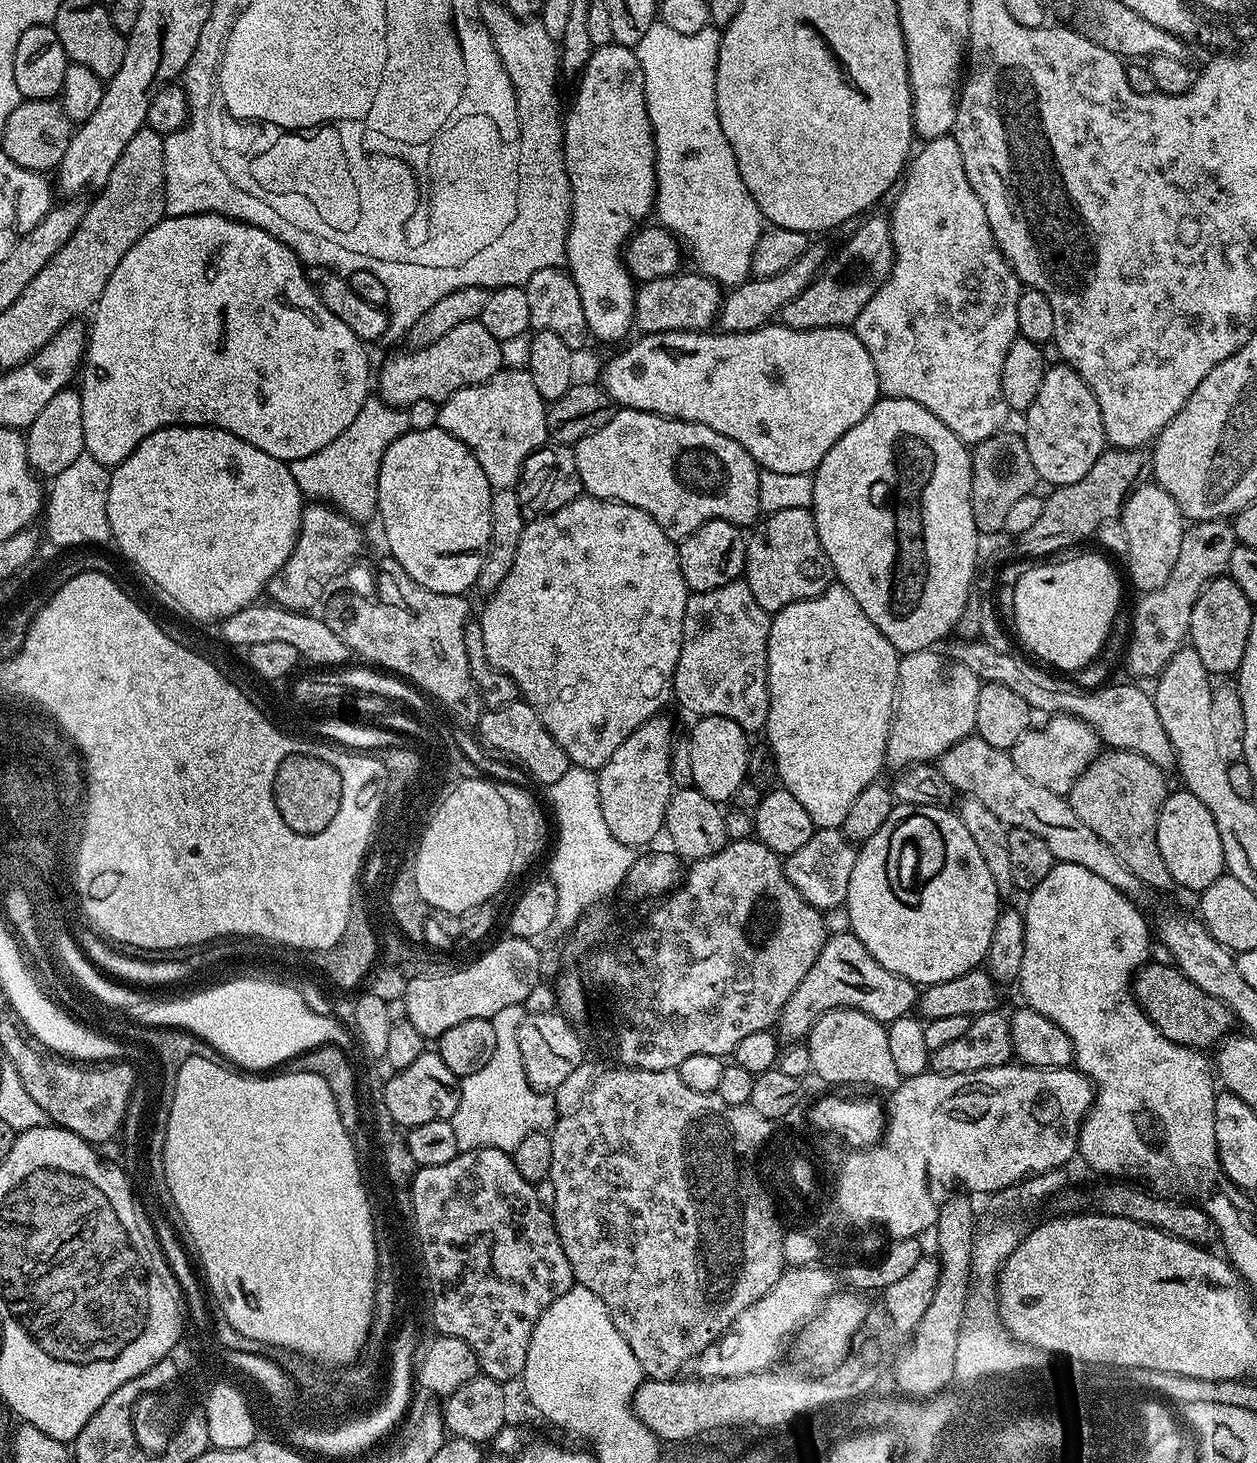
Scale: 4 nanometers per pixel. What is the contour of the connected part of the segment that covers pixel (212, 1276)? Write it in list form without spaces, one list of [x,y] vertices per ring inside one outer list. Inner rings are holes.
[[[200,1057],[186,1058],[178,1070],[172,1104],[166,1117],[162,1179],[168,1187],[167,1199],[176,1207],[176,1212],[200,1255],[207,1291],[210,1296],[212,1291],[212,1296],[220,1307],[219,1315],[228,1325],[264,1346],[273,1343],[291,1345],[297,1357],[305,1356],[309,1362],[319,1362],[324,1366],[345,1366],[355,1361],[362,1352],[376,1311],[377,1266],[373,1263],[372,1233],[369,1231],[373,1224],[367,1190],[350,1134],[342,1126],[334,1094],[326,1082],[316,1073],[287,1070],[281,1072],[281,1076],[245,1074]]]

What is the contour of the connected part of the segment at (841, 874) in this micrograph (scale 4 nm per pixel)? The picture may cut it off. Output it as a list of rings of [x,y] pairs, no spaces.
[[[816,828],[810,842],[802,846],[802,850],[794,850],[794,854],[783,857],[786,878],[802,894],[810,906],[821,910],[836,908],[848,899],[850,874],[854,870],[857,845],[845,836],[840,828]]]

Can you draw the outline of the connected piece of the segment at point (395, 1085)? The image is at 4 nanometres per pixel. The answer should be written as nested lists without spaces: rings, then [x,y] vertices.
[[[426,1050],[416,1061],[410,1062],[410,1066],[400,1072],[392,1072],[389,1077],[382,1084],[385,1104],[392,1123],[401,1129],[409,1130],[439,1120],[451,1121],[458,1110],[461,1077],[456,1076],[446,1062],[442,1062],[439,1051]]]

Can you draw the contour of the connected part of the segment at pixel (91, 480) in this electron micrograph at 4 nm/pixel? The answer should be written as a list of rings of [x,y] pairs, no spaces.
[[[83,452],[74,461],[70,462],[62,470],[61,474],[53,477],[52,488],[49,487],[44,508],[44,519],[46,518],[45,537],[56,546],[66,546],[64,548],[84,548],[86,544],[102,544],[111,539],[109,530],[108,515],[106,514],[106,498],[109,492],[109,478],[111,471],[104,464],[98,462],[96,458],[88,452]]]

